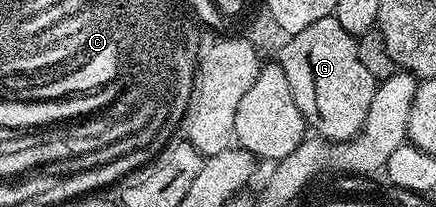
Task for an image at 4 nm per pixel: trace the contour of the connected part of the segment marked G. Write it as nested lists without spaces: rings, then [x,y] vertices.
[[[328,17],[313,21],[309,29],[301,29],[301,33],[290,36],[286,42],[283,52],[277,56],[277,62],[285,73],[285,81],[289,81],[293,101],[297,101],[297,109],[301,109],[308,128],[327,141],[352,139],[365,125],[365,117],[369,113],[369,105],[373,105],[373,93],[377,86],[373,73],[368,73],[361,62],[356,36],[345,33],[336,19]]]

